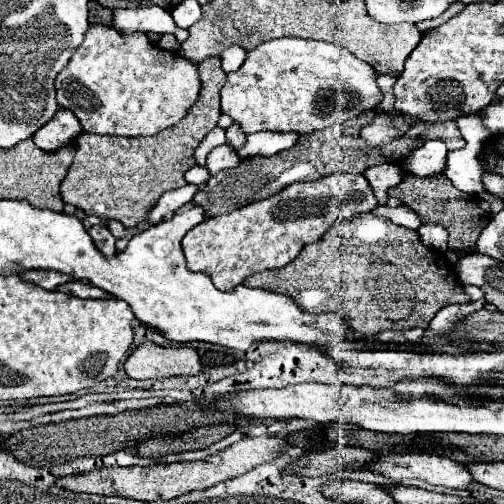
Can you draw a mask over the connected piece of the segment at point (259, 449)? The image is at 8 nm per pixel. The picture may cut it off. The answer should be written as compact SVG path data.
M256 437L256 439L242 439L236 445L230 445L224 451L218 451L210 455L204 461L182 461L182 463L156 463L148 467L102 467L102 469L92 469L82 475L68 475L60 477L56 481L58 487L76 491L76 493L94 493L94 495L106 495L106 497L126 497L126 499L138 499L138 501L156 501L156 499L174 499L178 495L184 495L188 491L196 489L206 489L210 485L216 485L218 481L232 479L240 473L246 473L248 469L262 465L266 461L272 461L274 457L280 455L280 449L286 447L284 439L276 437Z

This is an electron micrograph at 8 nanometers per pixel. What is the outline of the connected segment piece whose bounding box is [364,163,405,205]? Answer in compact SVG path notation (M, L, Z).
M382 163L382 165L374 165L368 167L364 171L364 177L370 181L370 185L374 187L376 199L380 205L384 205L388 201L388 189L394 187L398 181L402 181L405 172L398 163Z

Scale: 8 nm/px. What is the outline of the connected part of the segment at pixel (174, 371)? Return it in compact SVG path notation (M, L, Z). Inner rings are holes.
M144 343L132 351L124 369L132 379L164 379L172 375L198 375L202 365L196 349L192 347L158 347Z

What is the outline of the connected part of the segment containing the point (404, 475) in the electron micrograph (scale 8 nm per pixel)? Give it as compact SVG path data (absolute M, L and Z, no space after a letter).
M406 453L406 455L378 455L368 463L368 469L380 475L386 475L394 481L404 479L422 479L430 485L466 489L472 483L472 475L464 465L428 453Z

